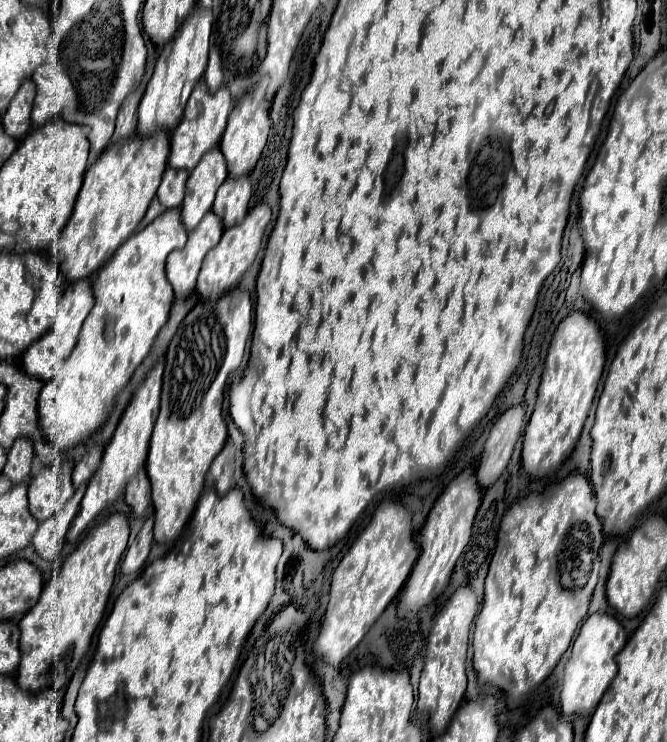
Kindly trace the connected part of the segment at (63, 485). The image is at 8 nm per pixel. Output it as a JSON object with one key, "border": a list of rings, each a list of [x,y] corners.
{"border":[[[61,460],[59,464],[51,464],[41,468],[29,482],[29,510],[31,514],[43,522],[49,516],[53,516],[55,512],[59,512],[63,508],[63,504],[73,496],[73,484],[71,484],[71,470],[73,470],[73,462],[71,460]]]}

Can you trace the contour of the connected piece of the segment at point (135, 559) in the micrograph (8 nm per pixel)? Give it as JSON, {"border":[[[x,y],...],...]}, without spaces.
{"border":[[[147,518],[141,532],[137,534],[135,542],[129,546],[123,564],[121,564],[121,572],[123,574],[135,574],[143,568],[149,550],[151,550],[151,542],[153,542],[153,518]]]}

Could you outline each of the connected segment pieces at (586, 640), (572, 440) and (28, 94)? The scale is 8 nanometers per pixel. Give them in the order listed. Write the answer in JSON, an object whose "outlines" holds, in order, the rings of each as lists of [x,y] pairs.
{"outlines":[[[[591,614],[583,622],[577,634],[577,640],[573,644],[571,658],[565,664],[565,678],[563,678],[563,690],[561,690],[561,712],[565,716],[571,716],[571,714],[591,716],[593,714],[601,696],[605,694],[605,690],[609,688],[611,680],[617,674],[615,656],[625,646],[625,642],[627,642],[625,630],[613,616]]],[[[571,312],[557,326],[541,376],[535,410],[529,418],[523,436],[523,470],[529,476],[541,478],[557,470],[573,452],[585,418],[593,404],[599,378],[605,366],[605,342],[595,320],[583,312]]],[[[25,80],[15,98],[11,100],[7,112],[3,114],[3,128],[11,138],[21,140],[31,130],[33,100],[35,100],[35,86],[31,80]]]]}

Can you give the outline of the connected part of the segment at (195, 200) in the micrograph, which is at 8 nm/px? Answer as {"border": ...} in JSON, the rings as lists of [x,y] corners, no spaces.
{"border":[[[219,148],[203,154],[201,162],[189,174],[185,198],[181,204],[181,218],[187,230],[193,230],[201,218],[211,210],[215,192],[227,178],[227,164]]]}

